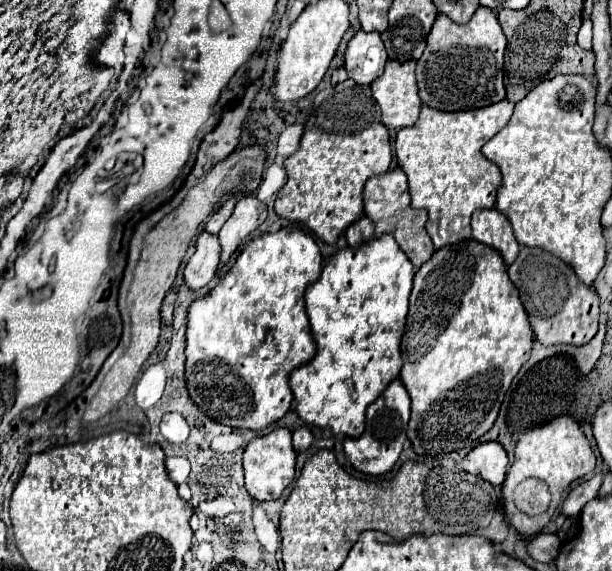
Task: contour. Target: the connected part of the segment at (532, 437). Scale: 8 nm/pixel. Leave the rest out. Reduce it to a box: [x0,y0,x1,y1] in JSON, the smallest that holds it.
[503,416,595,538]

